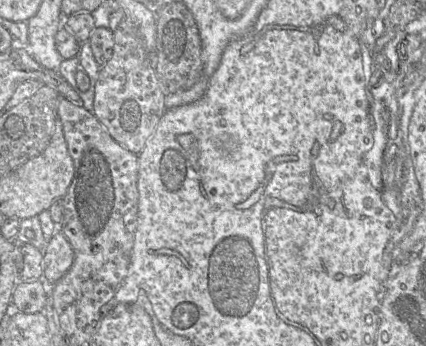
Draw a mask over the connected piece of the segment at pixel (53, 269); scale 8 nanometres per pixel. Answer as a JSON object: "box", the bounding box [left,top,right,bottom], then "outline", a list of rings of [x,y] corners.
{"box":[43,230,74,285],"outline":[[[57,230],[49,242],[43,257],[43,277],[48,285],[55,284],[71,267],[74,261],[74,252],[63,234]]]}

